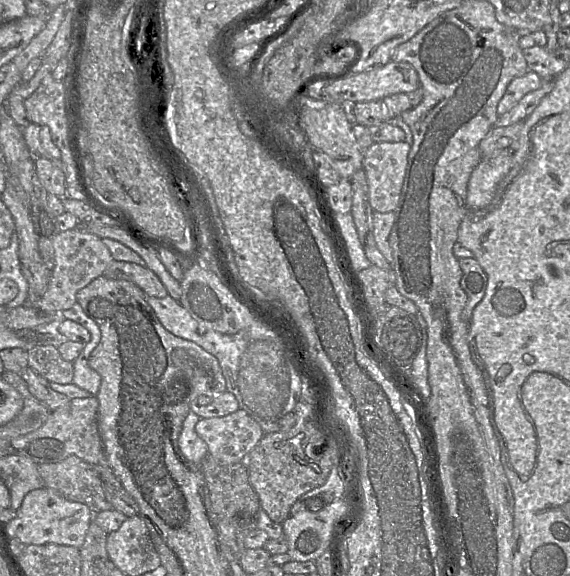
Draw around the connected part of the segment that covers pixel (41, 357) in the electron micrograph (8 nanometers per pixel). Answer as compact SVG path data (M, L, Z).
M36 345L27 350L28 367L47 381L61 385L73 381L73 362L65 360L53 345Z

